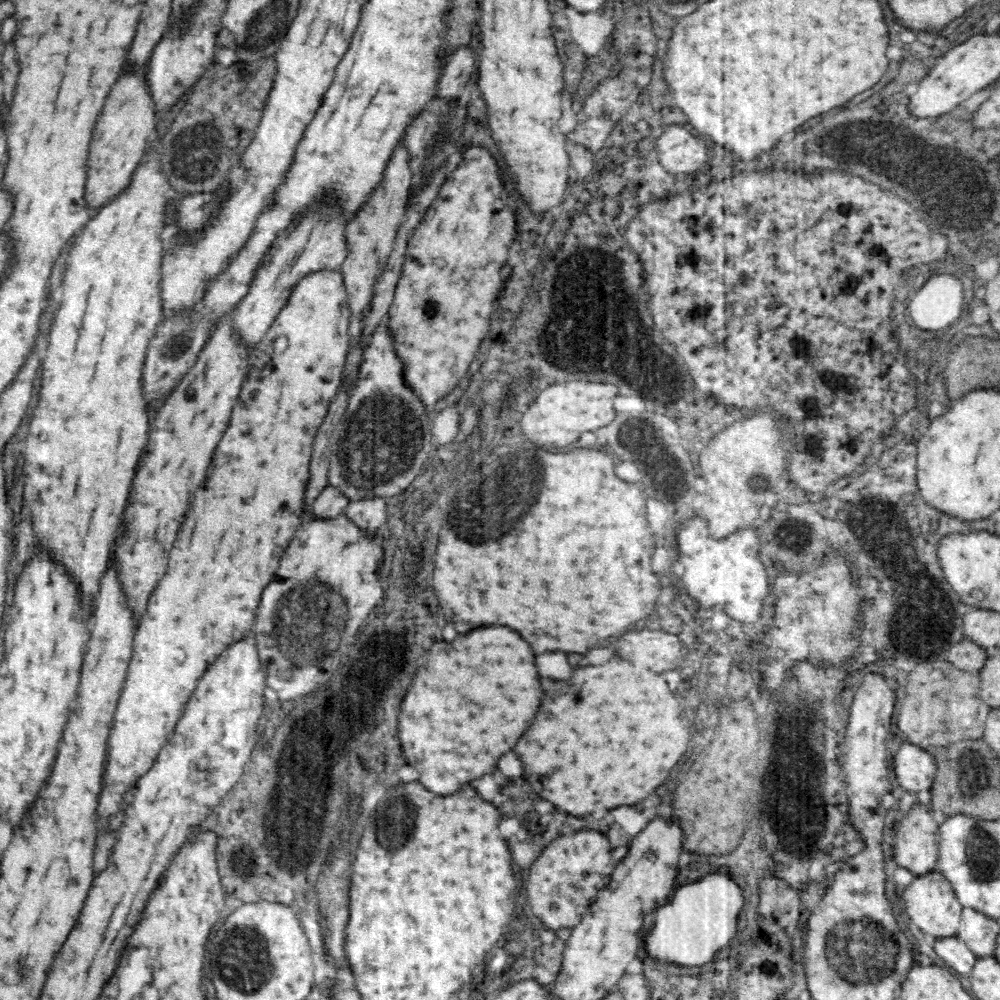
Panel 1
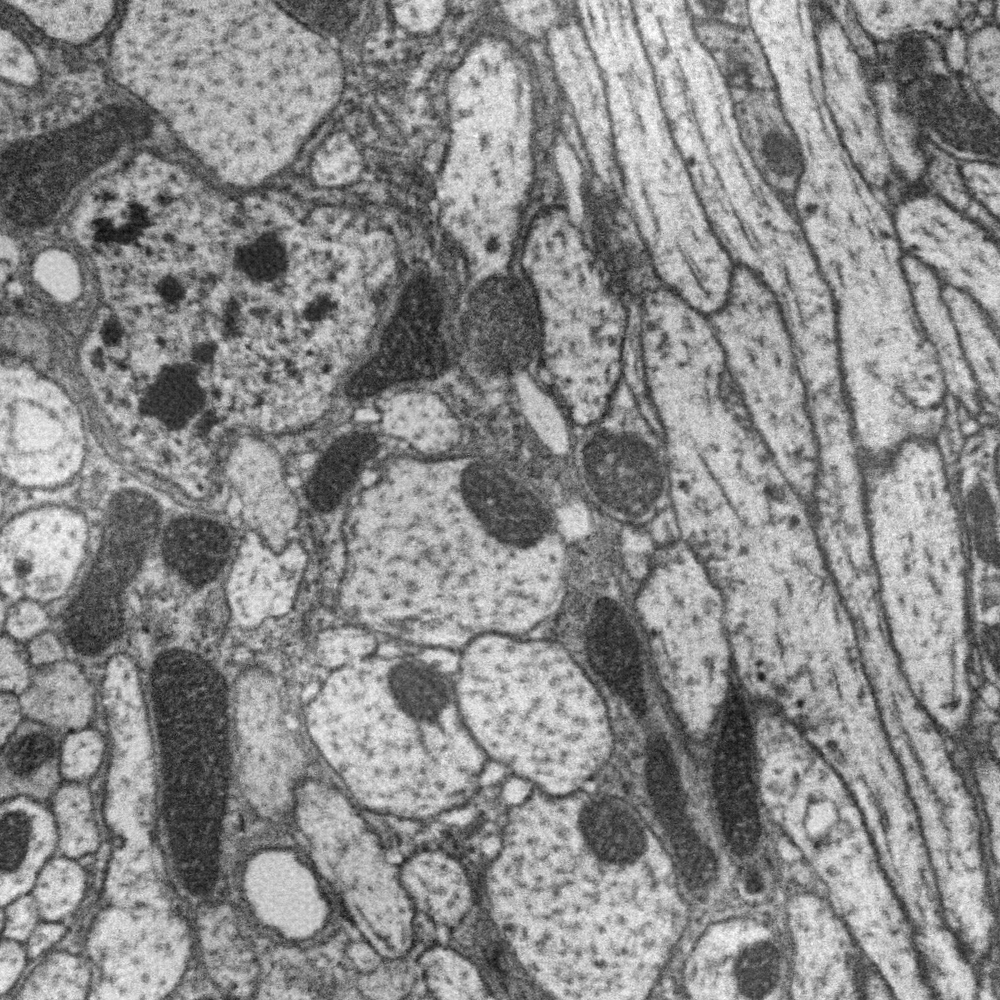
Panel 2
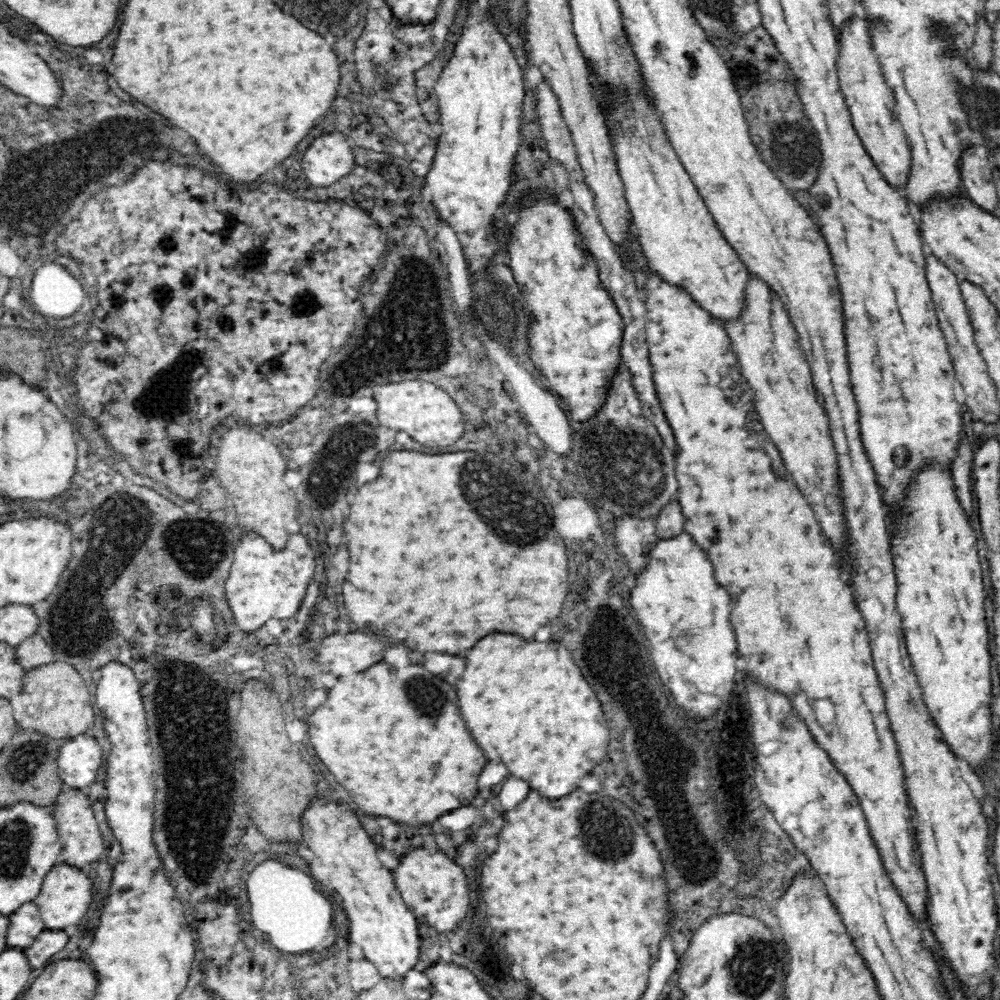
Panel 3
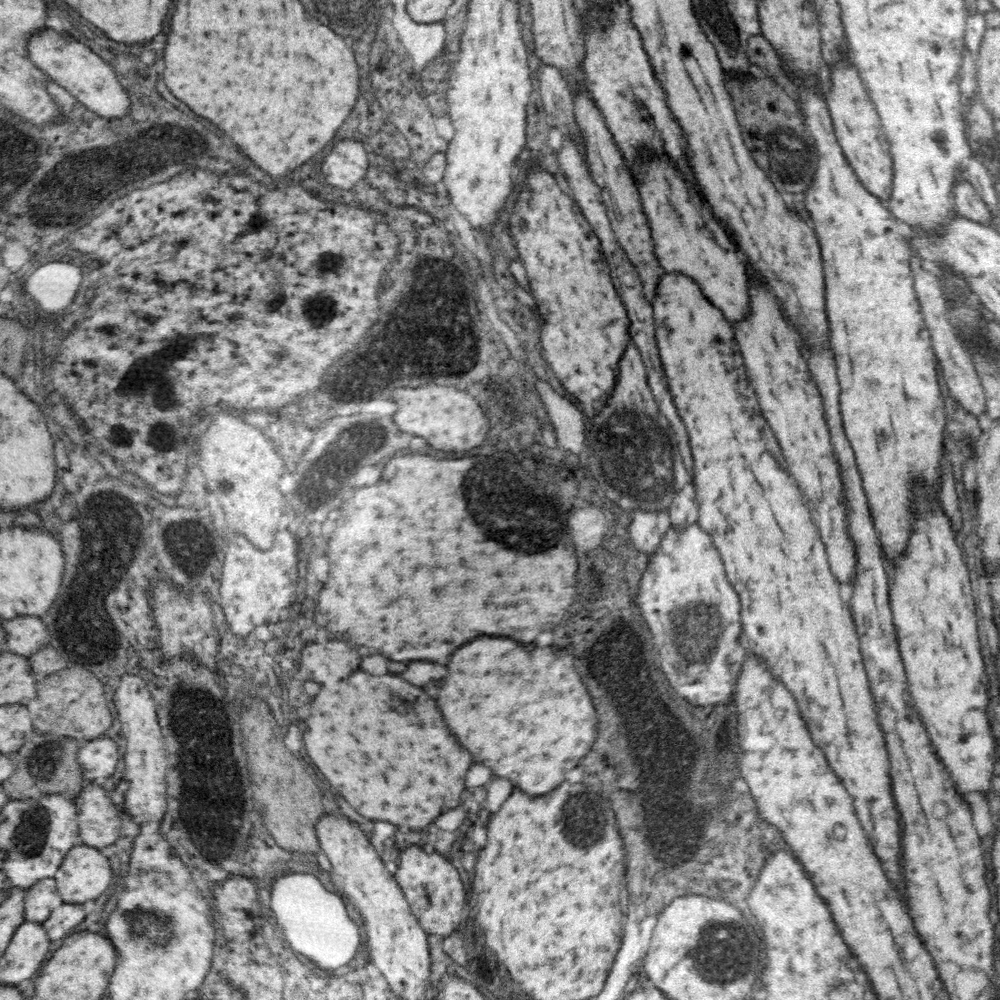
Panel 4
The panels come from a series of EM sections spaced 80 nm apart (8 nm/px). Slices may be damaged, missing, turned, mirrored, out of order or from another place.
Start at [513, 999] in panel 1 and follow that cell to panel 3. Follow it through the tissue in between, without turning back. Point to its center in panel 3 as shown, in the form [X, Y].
[457, 994]

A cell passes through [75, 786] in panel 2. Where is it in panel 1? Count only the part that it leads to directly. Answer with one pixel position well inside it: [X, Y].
[915, 847]

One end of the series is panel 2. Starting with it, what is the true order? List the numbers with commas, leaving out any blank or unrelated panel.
2, 3, 4, 1

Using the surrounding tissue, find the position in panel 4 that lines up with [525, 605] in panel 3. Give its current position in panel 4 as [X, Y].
[522, 613]

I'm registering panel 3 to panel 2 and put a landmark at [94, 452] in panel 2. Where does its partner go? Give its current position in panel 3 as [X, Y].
[81, 458]

